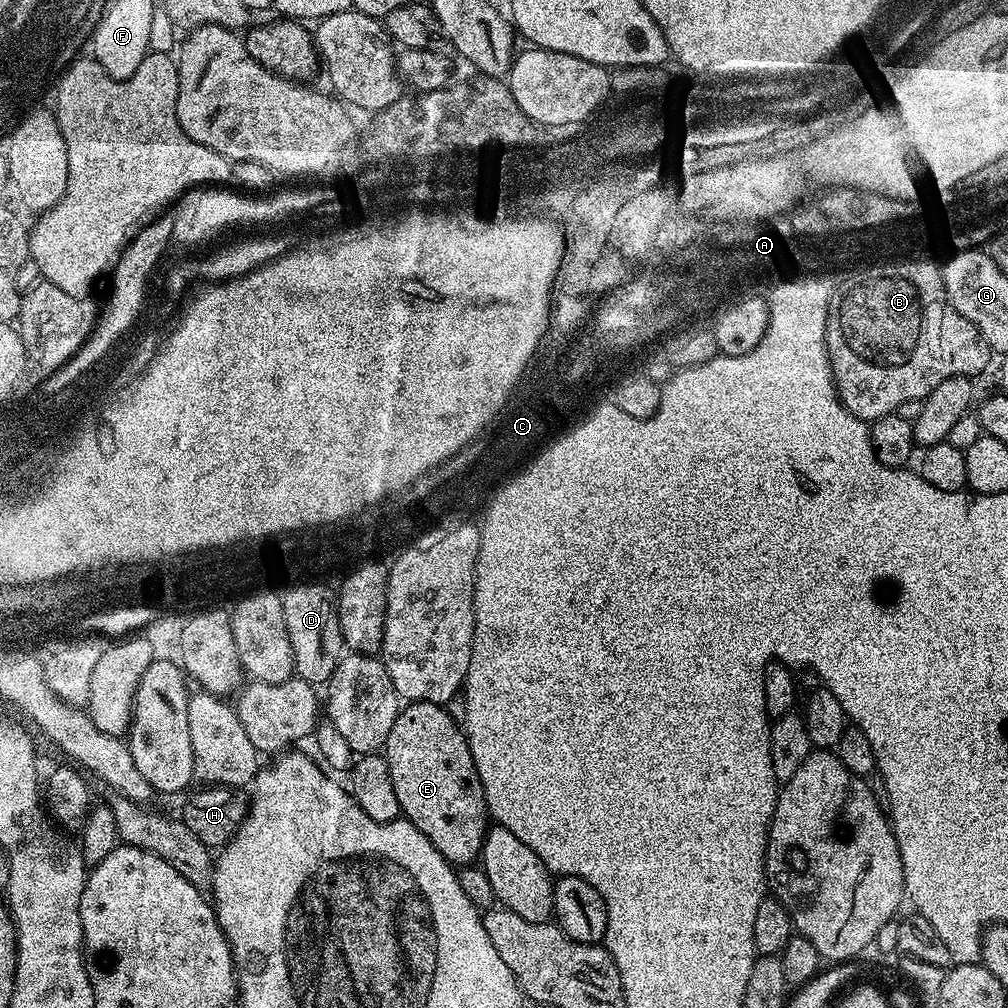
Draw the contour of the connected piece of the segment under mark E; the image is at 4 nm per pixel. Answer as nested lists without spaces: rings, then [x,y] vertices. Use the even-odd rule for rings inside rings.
[[[408,702],[401,707],[390,738],[386,738],[382,755],[390,766],[390,778],[394,782],[394,794],[398,794],[398,806],[403,819],[410,821],[453,866],[472,866],[481,859],[484,851],[484,835],[490,827],[488,807],[484,801],[482,782],[474,766],[467,735],[447,707],[430,702]]]

